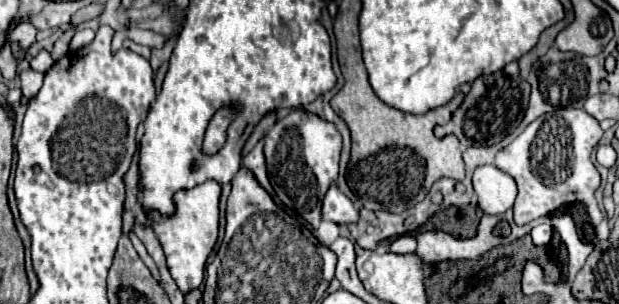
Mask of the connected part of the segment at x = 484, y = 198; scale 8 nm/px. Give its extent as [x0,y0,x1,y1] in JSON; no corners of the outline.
[473,166,517,216]

